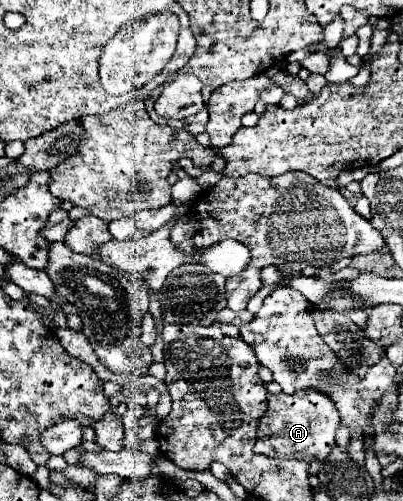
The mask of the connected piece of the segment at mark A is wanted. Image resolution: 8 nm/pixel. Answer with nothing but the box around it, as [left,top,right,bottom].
[255,392,339,474]

